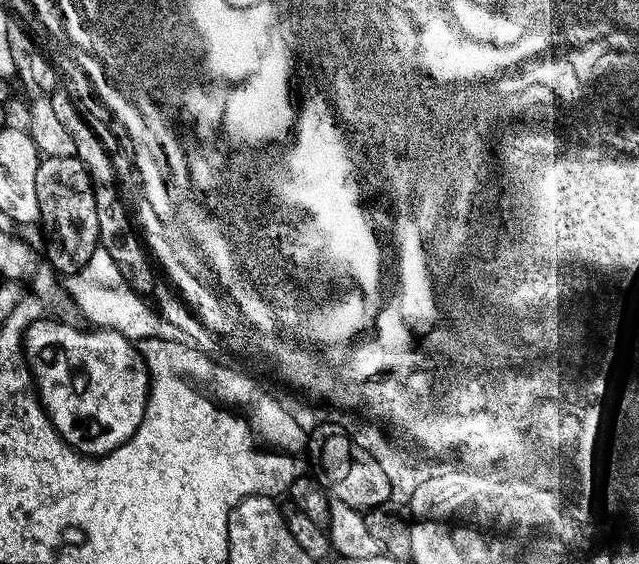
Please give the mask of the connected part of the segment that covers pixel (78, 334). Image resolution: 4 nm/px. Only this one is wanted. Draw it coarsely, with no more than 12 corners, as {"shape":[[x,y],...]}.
{"shape":[[39,318],[24,355],[46,417],[83,456],[148,415],[137,347]]}

